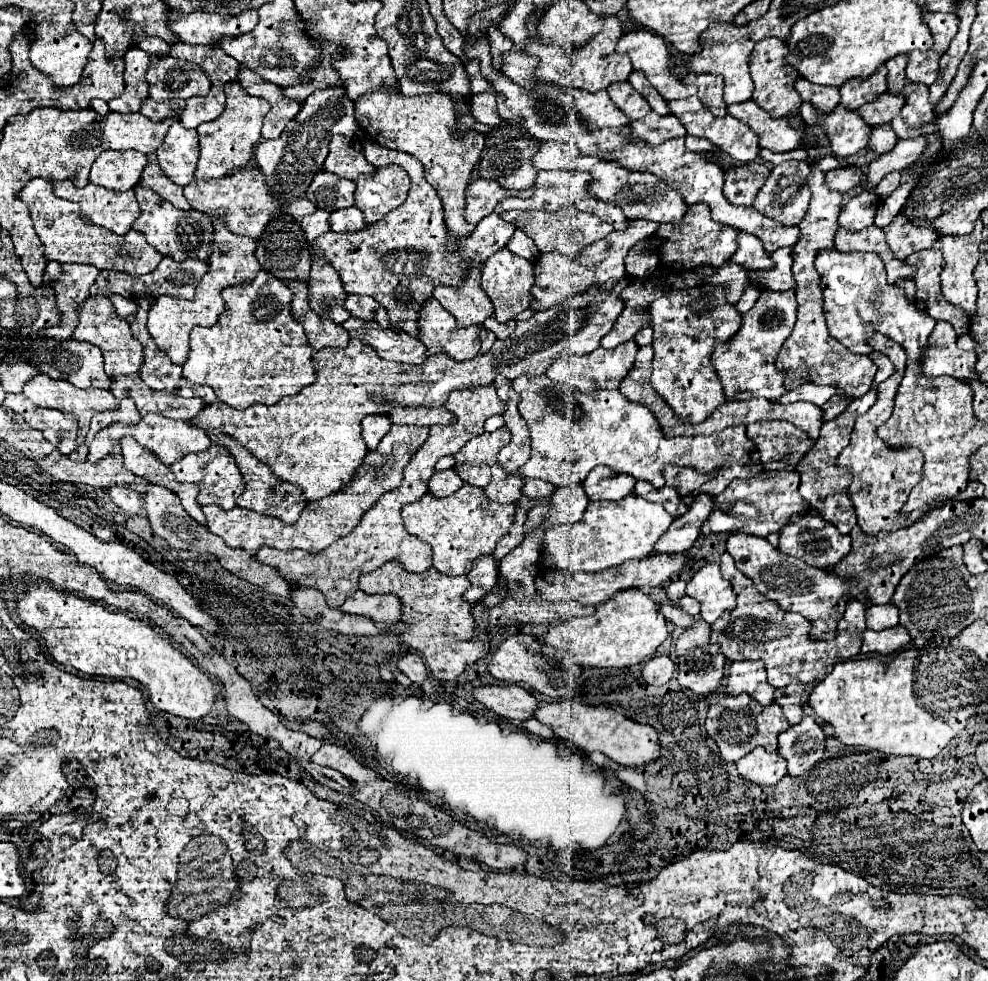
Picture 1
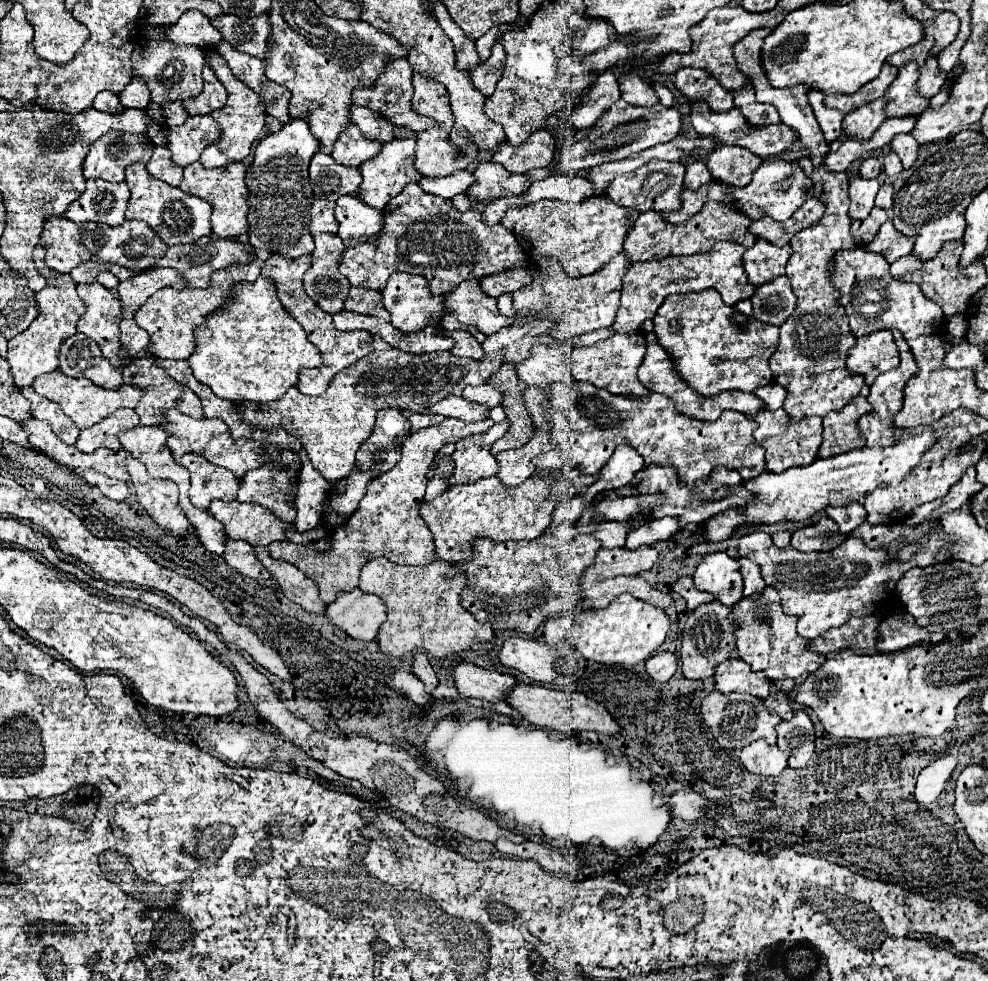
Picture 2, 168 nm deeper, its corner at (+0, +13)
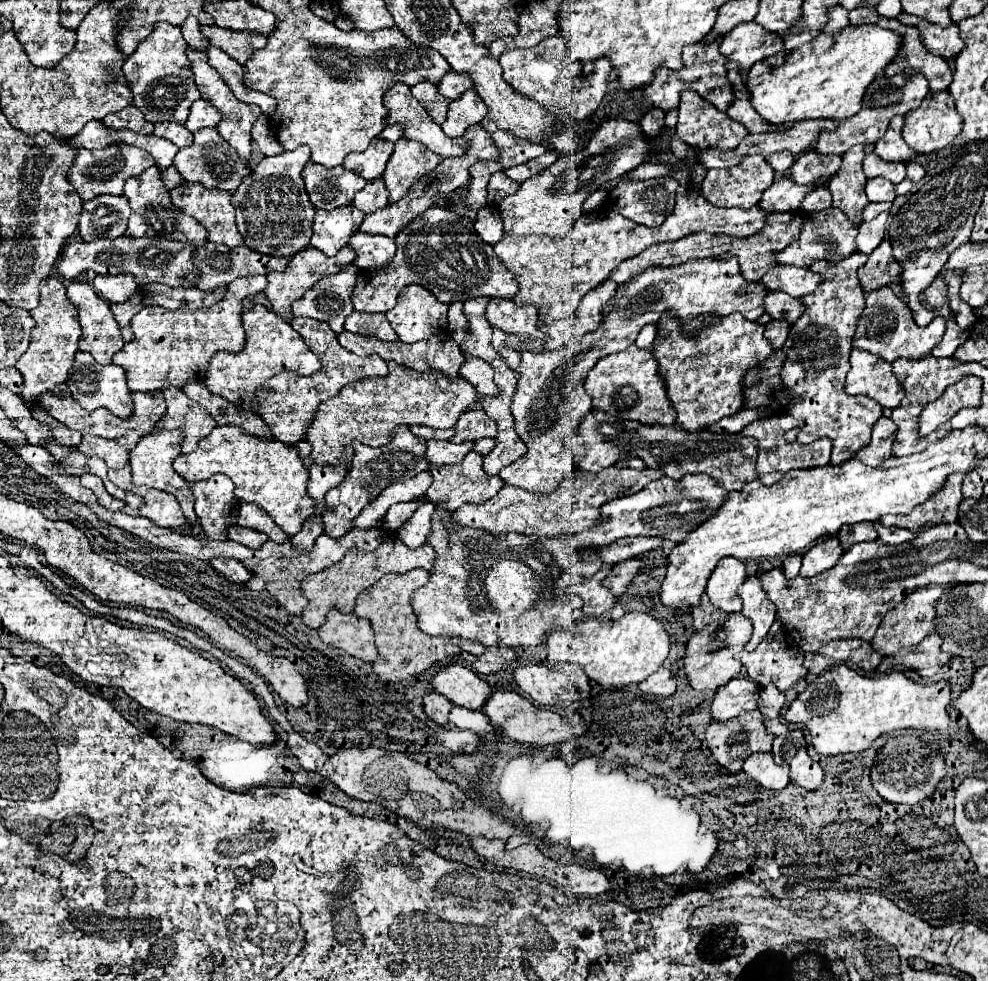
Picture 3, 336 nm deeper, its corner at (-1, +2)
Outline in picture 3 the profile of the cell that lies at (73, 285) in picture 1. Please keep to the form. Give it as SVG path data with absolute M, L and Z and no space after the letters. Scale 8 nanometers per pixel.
M48 277L40 281L40 305L30 311L36 321L32 329L30 347L28 351L16 361L16 369L22 373L22 401L30 403L36 399L38 393L62 387L66 383L68 369L72 367L72 359L78 351L78 337L80 337L80 323L76 315L76 307L66 297L66 287L60 279Z

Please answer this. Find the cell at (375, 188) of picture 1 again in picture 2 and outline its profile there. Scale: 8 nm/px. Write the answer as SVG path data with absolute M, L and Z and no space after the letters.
M415 136L395 138L387 144L383 144L383 150L375 158L371 158L359 166L359 170L363 174L363 184L361 184L361 192L359 192L363 202L369 204L371 208L383 210L387 206L387 202L391 198L399 196L401 190L409 182L417 182L421 178L421 174L415 170L413 162L415 162Z

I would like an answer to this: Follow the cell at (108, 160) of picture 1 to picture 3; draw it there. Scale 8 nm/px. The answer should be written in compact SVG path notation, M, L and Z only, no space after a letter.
M116 143L116 145L108 145L104 149L92 149L92 151L78 151L74 165L68 173L68 181L74 185L74 189L78 191L78 195L82 197L82 201L94 199L96 195L122 195L122 187L124 181L128 177L140 175L142 171L146 171L148 167L152 167L156 161L152 159L152 155L148 151L142 151L138 147L132 145L124 145L124 143Z

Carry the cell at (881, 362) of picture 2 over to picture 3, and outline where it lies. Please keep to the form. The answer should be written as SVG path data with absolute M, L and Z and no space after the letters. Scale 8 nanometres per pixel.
M852 349L850 371L846 375L848 395L868 395L882 407L898 407L904 397L904 387L896 381L892 365L862 349Z

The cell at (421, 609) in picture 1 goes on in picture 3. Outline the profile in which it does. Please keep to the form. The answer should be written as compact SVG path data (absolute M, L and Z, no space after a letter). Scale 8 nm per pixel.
M414 569L408 573L390 573L378 579L366 591L362 591L356 599L354 613L358 617L370 619L372 629L376 633L378 659L372 665L374 665L374 673L384 681L396 683L430 669L438 661L460 655L462 651L480 655L486 649L482 643L476 641L460 639L460 637L430 637L418 629L416 613L412 609L412 595L424 583L428 583L428 573L424 569Z

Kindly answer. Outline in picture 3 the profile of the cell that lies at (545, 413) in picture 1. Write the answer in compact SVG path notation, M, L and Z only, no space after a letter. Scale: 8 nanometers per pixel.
M592 409L584 415L580 429L566 441L576 467L584 473L596 473L614 465L622 457L640 457L648 467L664 471L672 479L680 479L684 473L706 473L714 477L726 491L740 491L746 483L758 479L756 457L758 443L742 433L716 435L712 431L684 431L676 423L672 425L644 425L636 421L622 421L604 411Z

